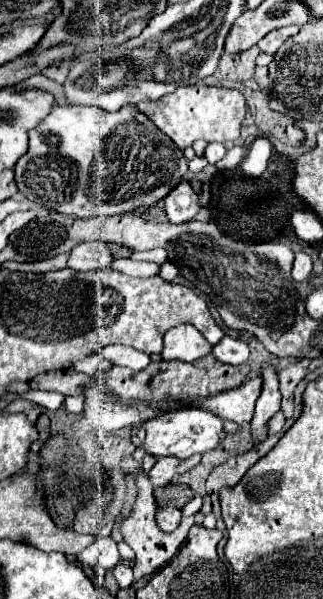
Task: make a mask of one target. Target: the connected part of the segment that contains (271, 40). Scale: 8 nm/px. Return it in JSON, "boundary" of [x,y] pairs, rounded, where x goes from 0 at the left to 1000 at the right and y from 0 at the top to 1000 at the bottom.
{"boundary":[[[904,42],[904,45],[879,45],[879,48],[854,48],[854,52],[830,55],[824,62],[811,62],[811,65],[799,68],[799,78],[805,78],[805,85],[842,92],[842,88],[854,88],[854,82],[861,82],[892,62],[916,58],[923,52],[929,52],[929,45],[916,45],[916,42]]]}

